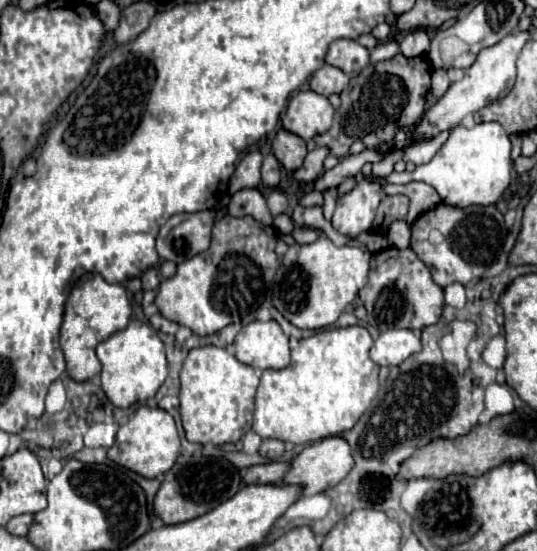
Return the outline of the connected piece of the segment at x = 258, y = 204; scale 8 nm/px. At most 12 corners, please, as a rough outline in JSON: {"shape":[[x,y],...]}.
{"shape":[[256,188],[236,192],[230,216],[252,216],[272,224],[266,200]]}

